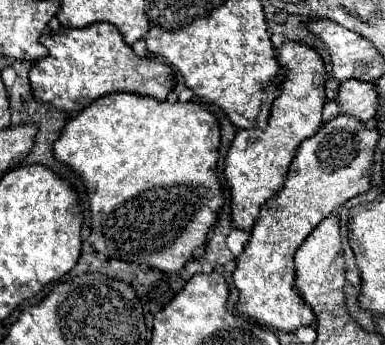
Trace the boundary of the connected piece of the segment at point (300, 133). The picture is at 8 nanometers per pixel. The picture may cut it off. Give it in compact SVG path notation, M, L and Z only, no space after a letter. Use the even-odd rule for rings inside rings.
M287 40L277 50L277 58L285 68L285 82L279 98L275 98L273 102L267 128L239 130L225 158L225 176L233 196L231 218L233 218L233 224L241 230L253 228L261 206L267 200L275 198L277 192L283 188L289 164L299 144L305 138L315 136L321 124L321 110L325 104L325 82L327 82L323 58L313 48L293 40Z

